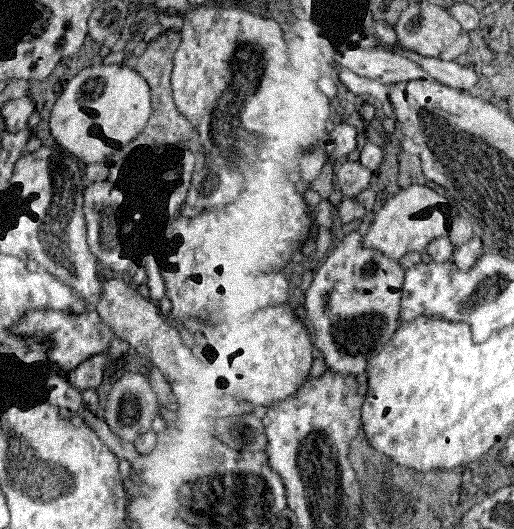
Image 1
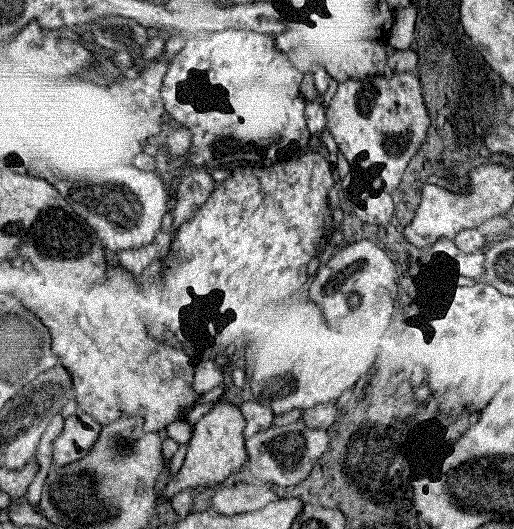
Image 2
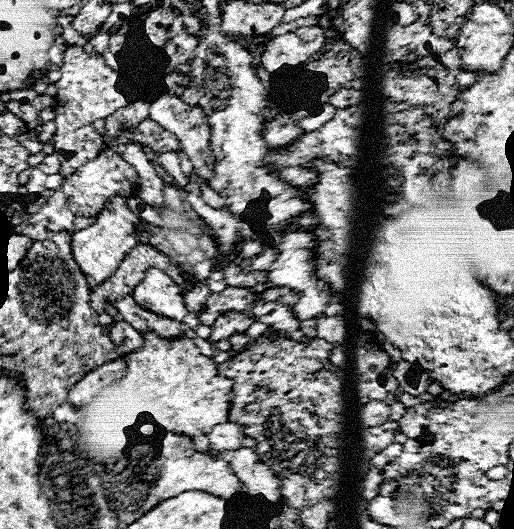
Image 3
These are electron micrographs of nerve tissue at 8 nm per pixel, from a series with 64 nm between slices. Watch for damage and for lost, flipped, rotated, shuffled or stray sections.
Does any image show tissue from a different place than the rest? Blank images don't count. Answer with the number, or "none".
3

